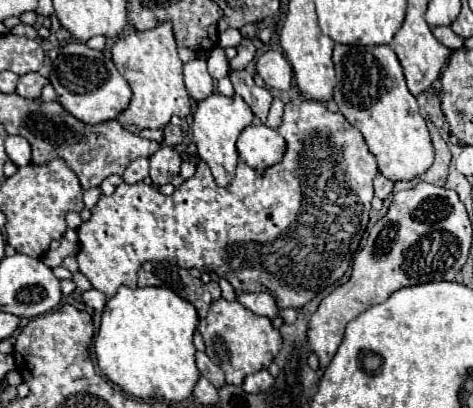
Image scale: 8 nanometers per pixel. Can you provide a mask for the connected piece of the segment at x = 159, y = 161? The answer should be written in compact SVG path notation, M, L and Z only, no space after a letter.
M161 145L153 155L151 155L151 179L155 185L165 185L171 183L175 175L179 175L181 167L181 157L175 147Z

